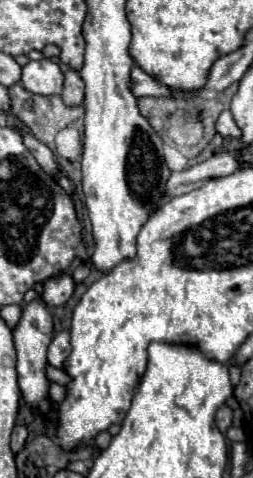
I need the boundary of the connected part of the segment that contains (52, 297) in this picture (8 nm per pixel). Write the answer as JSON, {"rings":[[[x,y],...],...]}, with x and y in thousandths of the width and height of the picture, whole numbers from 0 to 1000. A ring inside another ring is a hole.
{"rings":[[[249,569],[249,573],[233,573],[233,577],[194,582],[194,586],[170,594],[170,615],[162,615],[162,623],[170,623],[170,632],[178,632],[186,640],[241,640],[241,636],[257,636],[257,632],[281,623],[289,607],[296,607],[296,586],[289,586],[289,577],[265,573],[265,569]]]}

